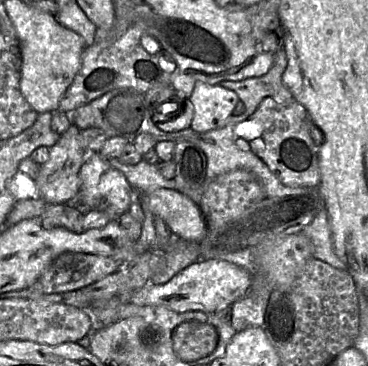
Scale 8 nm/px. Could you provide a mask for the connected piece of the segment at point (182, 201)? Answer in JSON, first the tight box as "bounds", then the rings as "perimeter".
{"bounds":[142,188,207,243],"perimeter":[[[160,188],[142,193],[149,211],[163,219],[180,238],[200,243],[207,234],[207,223],[199,205],[177,190]]]}

